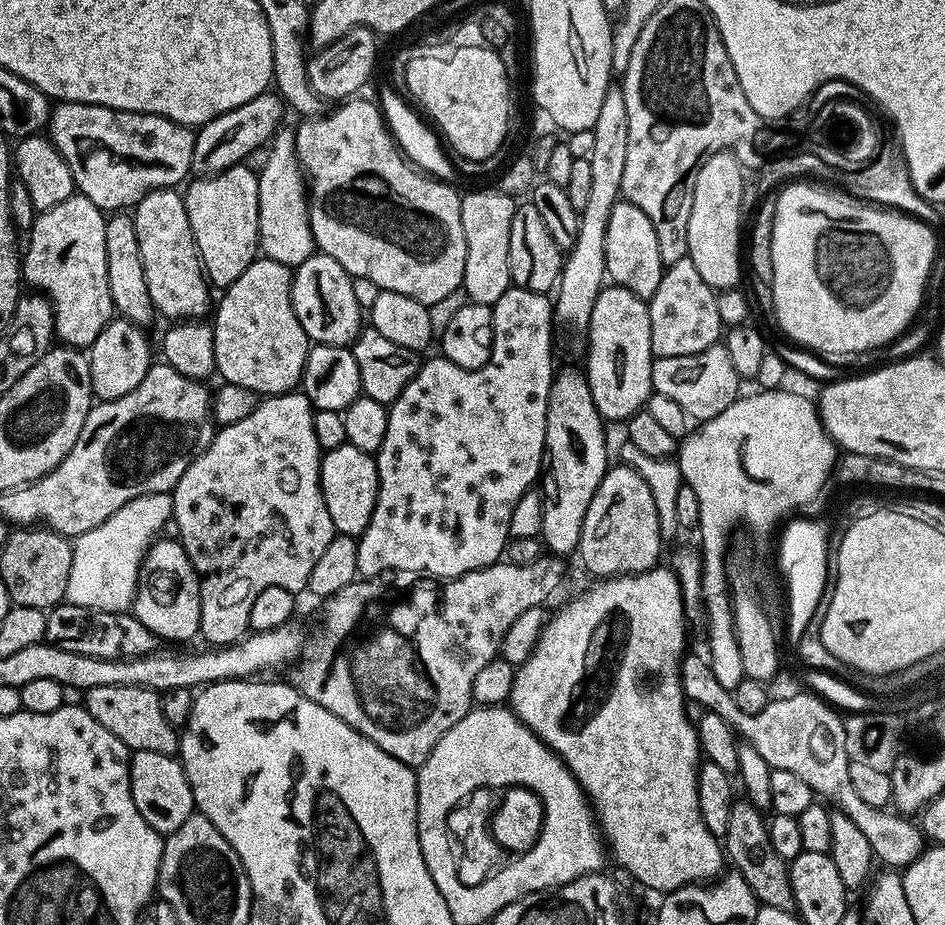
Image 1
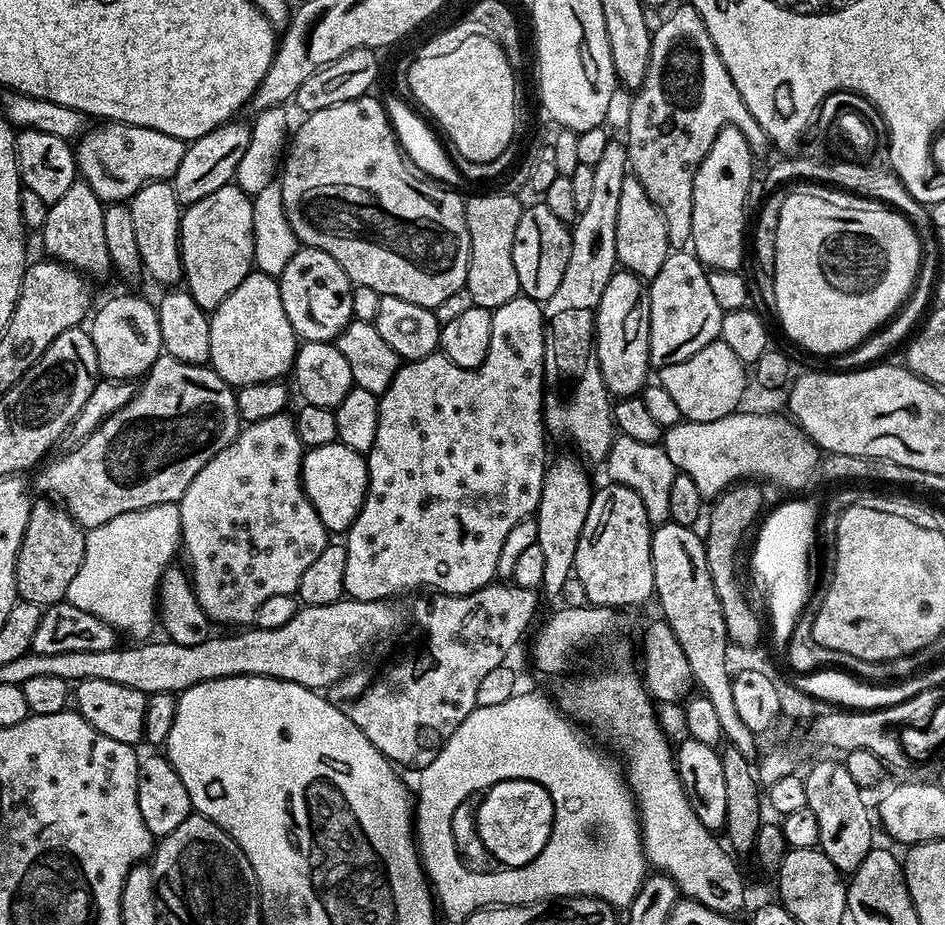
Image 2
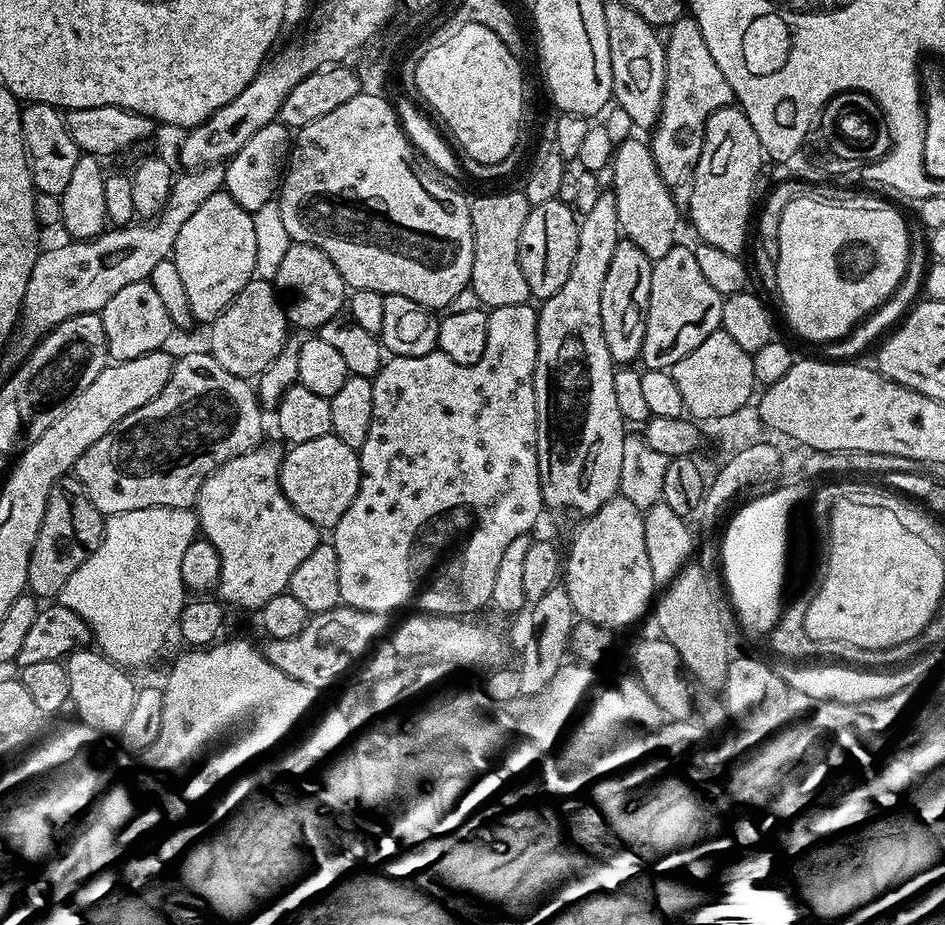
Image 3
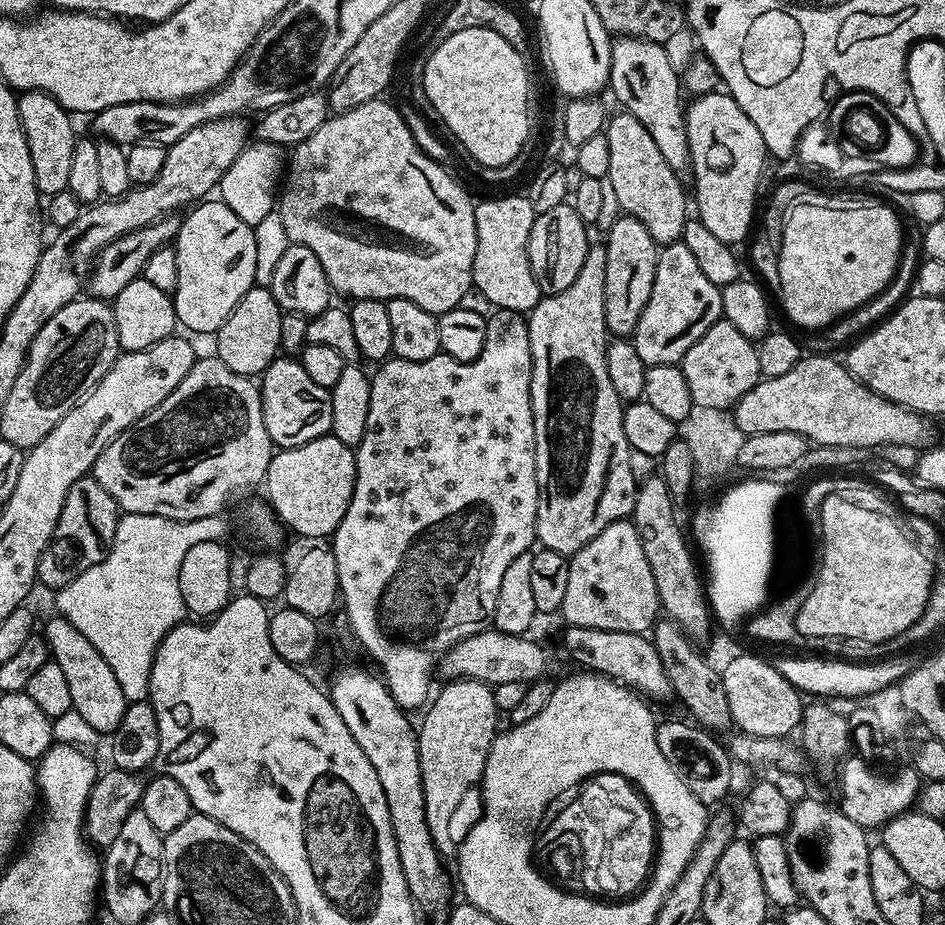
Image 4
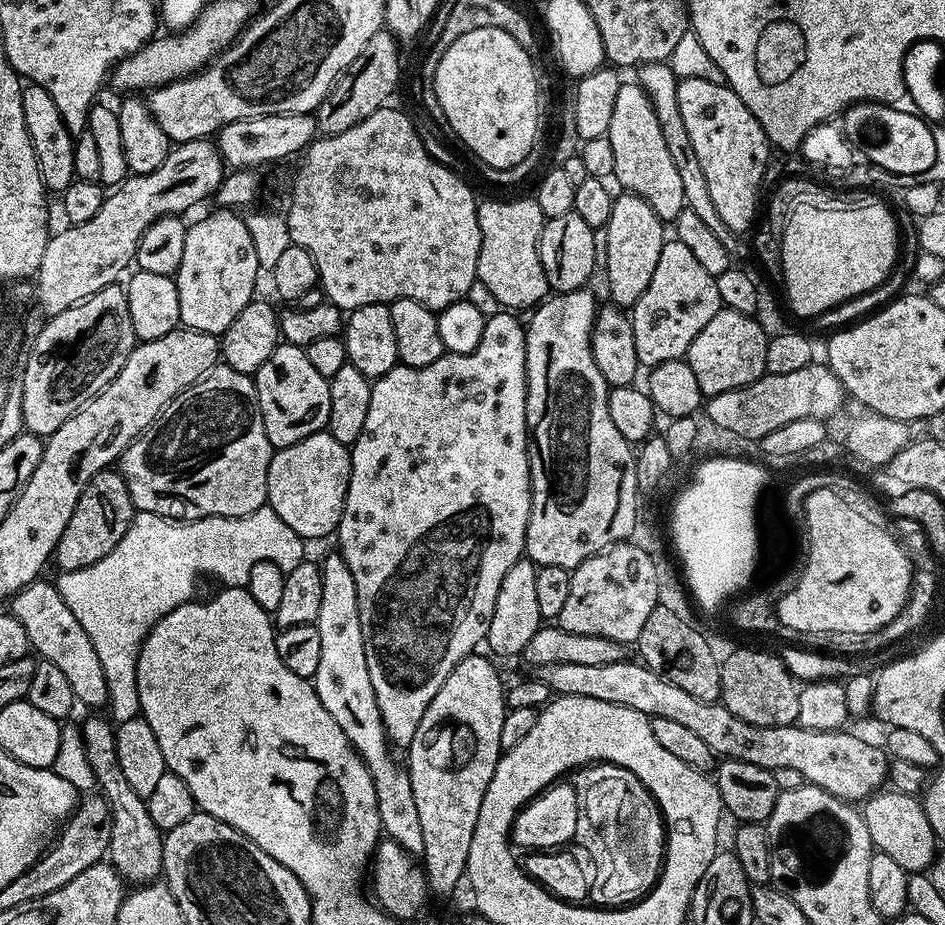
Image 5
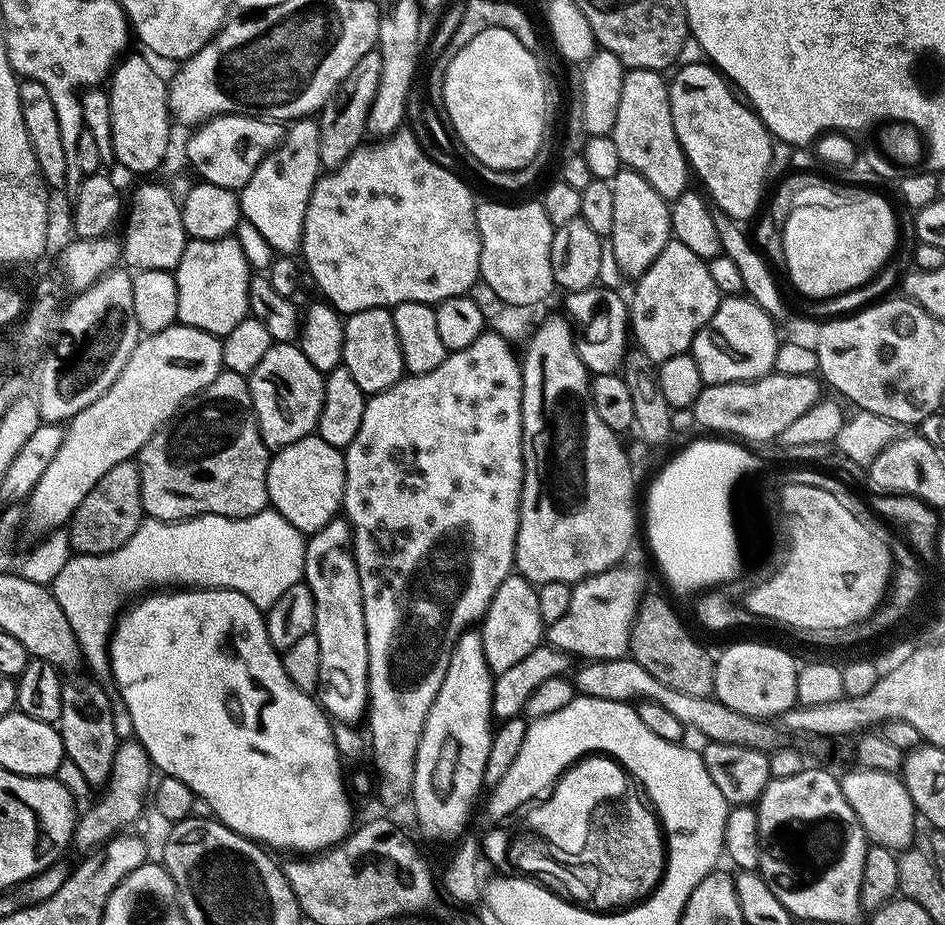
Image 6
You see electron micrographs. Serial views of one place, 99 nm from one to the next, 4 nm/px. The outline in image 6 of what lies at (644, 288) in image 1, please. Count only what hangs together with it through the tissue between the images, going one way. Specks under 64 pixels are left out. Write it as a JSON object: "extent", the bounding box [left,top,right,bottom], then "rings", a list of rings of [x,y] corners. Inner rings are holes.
{"extent":[611,68,690,201],"rings":[[[633,68],[625,71],[622,82],[622,102],[618,102],[618,119],[614,122],[611,135],[614,146],[618,146],[618,158],[621,165],[633,168],[662,198],[666,201],[677,200],[686,191],[689,191],[688,176],[690,180],[690,165],[680,148],[678,138],[674,134],[674,122],[670,118],[670,102],[668,101],[668,80],[661,73],[654,70]]]}

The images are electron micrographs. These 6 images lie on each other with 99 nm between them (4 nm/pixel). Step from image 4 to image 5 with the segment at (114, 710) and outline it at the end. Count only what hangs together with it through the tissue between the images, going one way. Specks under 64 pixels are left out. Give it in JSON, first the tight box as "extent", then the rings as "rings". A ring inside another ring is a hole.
{"extent":[11,578,108,710],"rings":[[[38,578],[11,597],[11,604],[11,615],[16,616],[22,626],[26,626],[31,651],[40,660],[54,662],[54,666],[58,666],[58,670],[66,674],[66,679],[70,681],[70,690],[74,690],[81,705],[92,708],[88,710],[103,709],[108,703],[108,691],[106,674],[102,674],[102,662],[98,662],[94,642],[86,638],[86,630],[82,630],[82,625],[79,624],[78,618],[74,618],[70,606],[62,602],[62,594],[56,589],[55,583],[48,581],[47,584],[44,578]]]}

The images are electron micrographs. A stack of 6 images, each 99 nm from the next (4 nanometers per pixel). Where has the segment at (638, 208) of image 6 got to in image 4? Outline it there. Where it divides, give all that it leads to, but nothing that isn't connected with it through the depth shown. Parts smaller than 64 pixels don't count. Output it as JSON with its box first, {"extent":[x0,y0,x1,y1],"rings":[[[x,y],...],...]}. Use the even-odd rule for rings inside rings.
{"extent":[603,215,658,338],"rings":[[[621,215],[619,219],[613,222],[608,241],[603,245],[606,250],[606,326],[613,337],[628,338],[635,333],[646,302],[650,302],[658,245],[638,218]]]}

